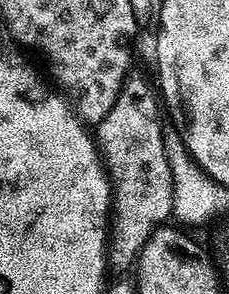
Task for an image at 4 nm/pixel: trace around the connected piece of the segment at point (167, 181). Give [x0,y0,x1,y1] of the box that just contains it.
[94,71,174,269]

